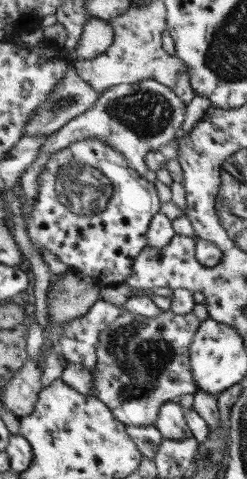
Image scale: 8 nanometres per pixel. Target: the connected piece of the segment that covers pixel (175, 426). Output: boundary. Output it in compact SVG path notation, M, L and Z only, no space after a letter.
M169 401L162 406L156 427L165 439L185 440L193 437L186 419L186 408L178 401Z

